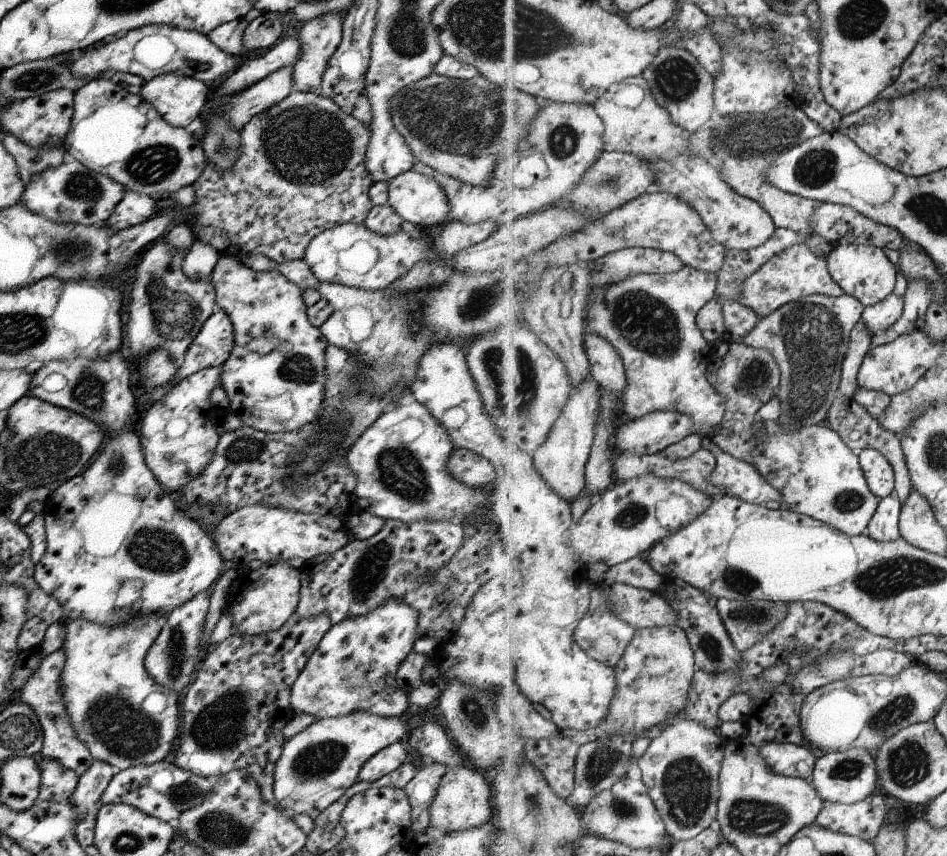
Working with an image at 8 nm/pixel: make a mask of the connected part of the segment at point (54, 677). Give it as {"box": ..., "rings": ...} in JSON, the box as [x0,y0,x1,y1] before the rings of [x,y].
{"box":[19,648,92,778],"rings":[[[61,648],[45,655],[38,661],[32,677],[26,678],[19,690],[20,702],[26,704],[35,714],[42,734],[42,747],[38,754],[44,759],[54,760],[59,766],[73,771],[78,778],[92,763],[87,747],[74,735],[69,717],[62,703],[58,687],[58,676],[64,665],[64,654]]]}

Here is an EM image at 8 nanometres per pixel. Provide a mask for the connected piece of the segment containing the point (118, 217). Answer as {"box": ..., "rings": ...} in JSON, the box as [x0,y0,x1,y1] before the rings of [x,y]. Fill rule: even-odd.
{"box":[97,190,155,231],"rings":[[[125,190],[107,220],[98,222],[97,227],[107,227],[113,231],[126,229],[147,220],[153,214],[155,206],[155,201],[150,196]]]}

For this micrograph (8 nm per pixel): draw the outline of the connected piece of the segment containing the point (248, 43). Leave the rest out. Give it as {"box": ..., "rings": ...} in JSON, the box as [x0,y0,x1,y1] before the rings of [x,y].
{"box":[242,11,287,53],"rings":[[[263,11],[258,17],[248,22],[242,36],[245,52],[251,53],[252,50],[272,47],[279,40],[281,28],[283,29],[286,19],[287,17],[279,13]]]}

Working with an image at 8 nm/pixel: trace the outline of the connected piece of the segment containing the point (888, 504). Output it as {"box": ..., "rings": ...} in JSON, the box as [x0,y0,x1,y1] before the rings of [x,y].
{"box":[866,492,903,542],"rings":[[[895,492],[880,499],[880,505],[873,515],[866,533],[878,541],[885,542],[894,541],[896,538],[901,537],[900,516],[902,509],[903,502]]]}

